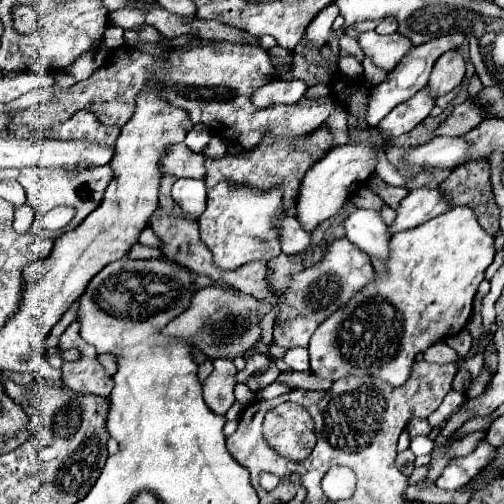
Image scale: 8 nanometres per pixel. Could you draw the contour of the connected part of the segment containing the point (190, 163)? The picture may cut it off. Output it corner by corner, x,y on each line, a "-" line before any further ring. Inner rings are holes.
178,143
178,145
170,147
170,155
166,155
166,163
162,165
162,173
170,173
176,177
204,179
206,177
204,161
206,161
206,157
202,153
194,153
184,143

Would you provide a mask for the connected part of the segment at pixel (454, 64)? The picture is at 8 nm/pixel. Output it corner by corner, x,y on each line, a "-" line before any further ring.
446,51
432,69
430,75
430,91
434,97
440,97
462,83
466,75
466,61
458,51

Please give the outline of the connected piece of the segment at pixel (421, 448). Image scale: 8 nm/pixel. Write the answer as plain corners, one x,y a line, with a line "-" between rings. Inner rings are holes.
418,435
418,437
412,437
410,449
412,449
414,455
428,455
428,453
432,453
434,445
432,445
428,435

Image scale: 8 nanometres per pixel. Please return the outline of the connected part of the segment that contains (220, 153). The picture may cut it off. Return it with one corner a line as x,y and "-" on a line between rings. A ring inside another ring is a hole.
212,137
212,141
210,141
210,143
206,145
206,149
204,149
204,155
214,157
214,159
224,157
224,155
226,155
226,143
224,143
222,139
218,139
218,137

